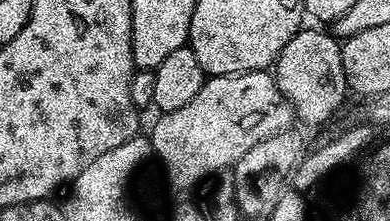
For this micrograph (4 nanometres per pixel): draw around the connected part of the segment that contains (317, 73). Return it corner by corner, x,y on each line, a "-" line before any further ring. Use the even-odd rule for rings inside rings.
302,27
291,42
283,46
275,61
275,79
279,90
291,102
296,119
305,124
325,124
341,108
347,85
338,37
328,31

